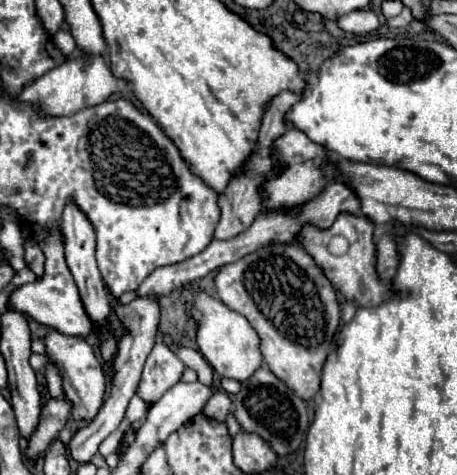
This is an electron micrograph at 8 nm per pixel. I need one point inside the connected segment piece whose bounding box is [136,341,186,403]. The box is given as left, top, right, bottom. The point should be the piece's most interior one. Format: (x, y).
(163, 369)

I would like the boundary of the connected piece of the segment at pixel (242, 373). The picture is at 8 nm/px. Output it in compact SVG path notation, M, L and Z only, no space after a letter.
M200 291L190 307L198 317L196 343L204 359L216 369L216 373L220 373L220 377L246 381L262 365L260 339L256 337L256 331L248 323L248 319L238 311L232 311L220 299L208 295L206 291Z

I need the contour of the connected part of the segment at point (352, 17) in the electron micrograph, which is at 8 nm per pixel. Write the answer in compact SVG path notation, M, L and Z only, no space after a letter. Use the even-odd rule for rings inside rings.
M352 11L348 15L342 15L338 19L338 27L342 31L354 33L354 35L364 35L364 33L372 33L376 29L380 29L380 21L376 17L374 11Z

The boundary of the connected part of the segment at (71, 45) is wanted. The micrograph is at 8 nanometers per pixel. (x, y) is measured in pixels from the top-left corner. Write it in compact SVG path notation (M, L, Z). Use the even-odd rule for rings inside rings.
M60 29L60 31L54 35L54 41L56 41L56 45L60 47L60 51L62 51L64 55L72 55L74 49L76 49L76 41L74 41L72 33L66 31L66 29Z

